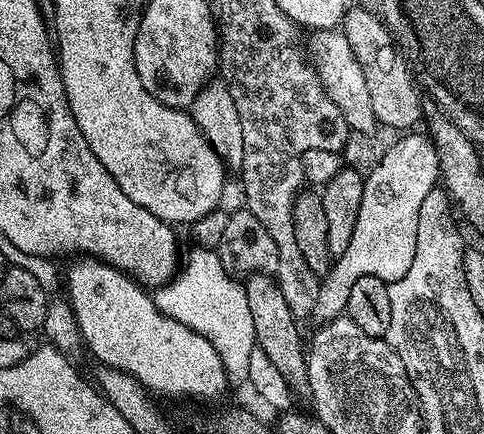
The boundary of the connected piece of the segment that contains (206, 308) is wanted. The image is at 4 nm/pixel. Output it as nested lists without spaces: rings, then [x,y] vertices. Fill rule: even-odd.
[[[195,247],[186,252],[181,270],[175,278],[179,287],[183,287],[183,315],[191,315],[191,325],[213,345],[219,347],[217,353],[232,380],[246,380],[249,369],[249,353],[255,346],[253,317],[249,314],[249,297],[245,297],[245,286],[236,276],[227,270],[221,261],[218,250],[207,247]]]

